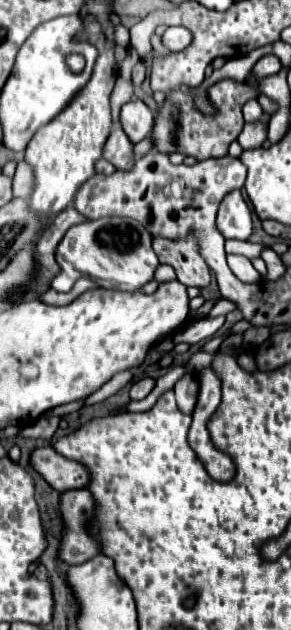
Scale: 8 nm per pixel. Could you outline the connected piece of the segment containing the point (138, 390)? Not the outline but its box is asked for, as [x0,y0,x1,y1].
[130,378,154,400]

